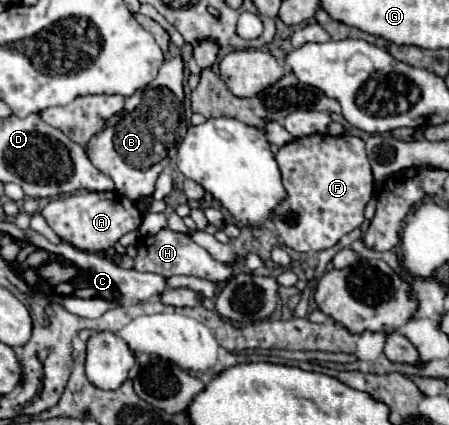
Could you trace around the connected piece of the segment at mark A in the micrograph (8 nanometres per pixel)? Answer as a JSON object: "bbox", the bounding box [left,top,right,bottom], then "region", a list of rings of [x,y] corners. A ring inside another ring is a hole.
{"bbox":[40,189,142,253],"region":[[[81,189],[68,197],[52,199],[40,213],[62,241],[68,241],[76,249],[88,253],[108,251],[122,239],[122,235],[136,231],[142,223],[142,213],[136,207],[136,203],[118,195],[116,191],[96,193]]]}

